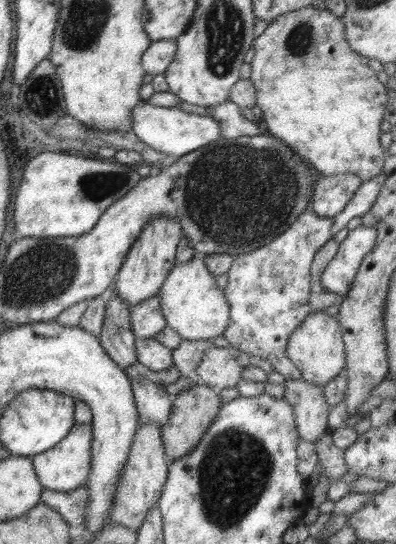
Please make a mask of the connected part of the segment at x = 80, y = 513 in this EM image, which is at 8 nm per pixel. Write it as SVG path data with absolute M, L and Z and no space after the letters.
M85 485L68 492L45 488L41 494L41 502L59 512L69 526L78 526L85 522L89 490Z

